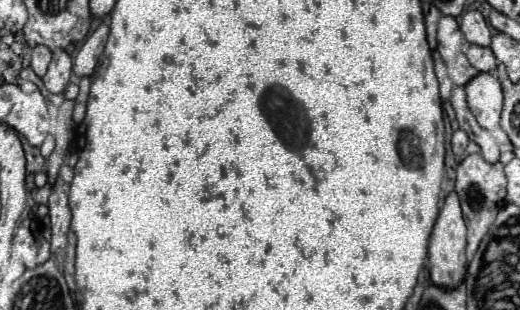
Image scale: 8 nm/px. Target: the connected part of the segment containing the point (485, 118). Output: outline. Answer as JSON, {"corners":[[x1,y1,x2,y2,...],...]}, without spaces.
{"corners":[[478,73,464,85,464,89,466,89,468,107,474,113,480,127,490,129,498,125,502,101,504,101,498,77,494,73]]}

